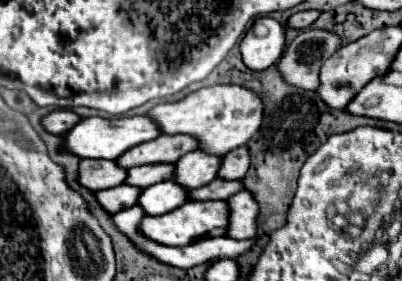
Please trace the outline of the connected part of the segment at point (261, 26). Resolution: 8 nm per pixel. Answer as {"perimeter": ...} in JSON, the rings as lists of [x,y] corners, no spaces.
{"perimeter":[[[260,17],[244,35],[240,43],[240,53],[250,69],[262,71],[280,59],[284,47],[286,47],[284,25],[272,17]]]}

